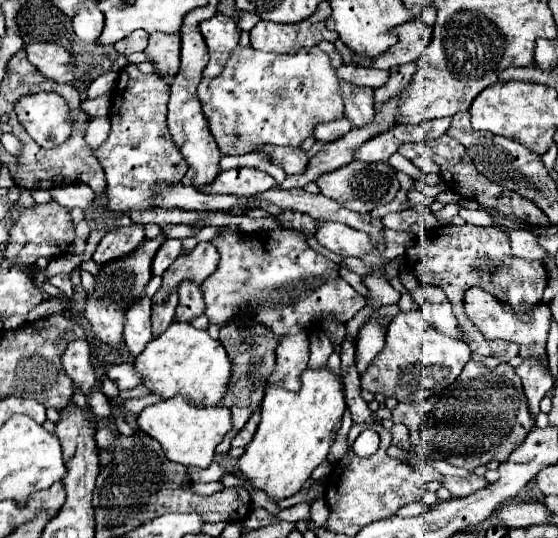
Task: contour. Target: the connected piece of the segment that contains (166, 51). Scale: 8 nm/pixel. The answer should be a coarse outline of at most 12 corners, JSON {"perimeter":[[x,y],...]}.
{"perimeter":[[150,34],[146,52],[160,76],[180,66],[180,34]]}

